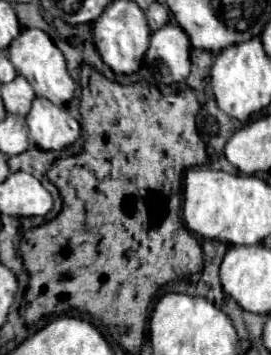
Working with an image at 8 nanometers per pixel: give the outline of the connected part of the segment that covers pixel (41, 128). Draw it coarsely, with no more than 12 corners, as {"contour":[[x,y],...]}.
{"contour":[[35,98],[27,114],[29,142],[63,150],[79,138],[67,108]]}

